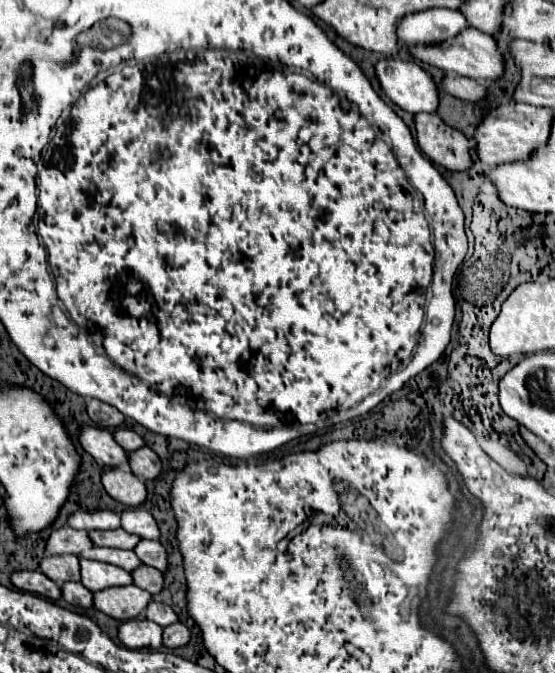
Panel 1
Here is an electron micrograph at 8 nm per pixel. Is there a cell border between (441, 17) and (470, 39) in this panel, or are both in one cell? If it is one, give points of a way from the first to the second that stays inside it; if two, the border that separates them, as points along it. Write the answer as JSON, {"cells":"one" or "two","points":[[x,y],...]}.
{"cells":"two","points":[[409,49],[413,46],[434,46],[435,44],[446,42],[470,27]]}

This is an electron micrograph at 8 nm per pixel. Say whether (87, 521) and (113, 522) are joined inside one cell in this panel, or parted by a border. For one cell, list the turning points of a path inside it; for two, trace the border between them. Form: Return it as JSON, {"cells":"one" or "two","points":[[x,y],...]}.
{"cells":"one","points":[[102,523]]}

